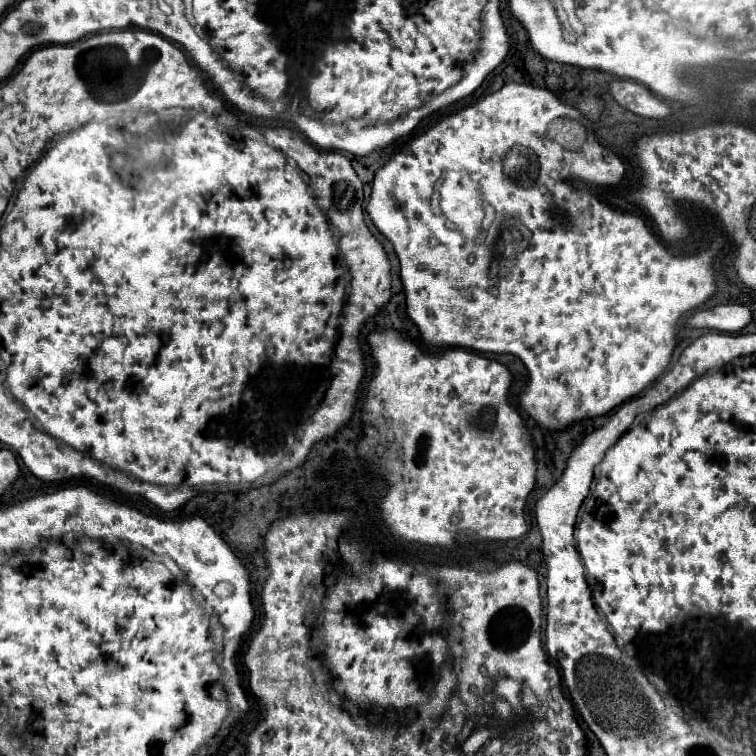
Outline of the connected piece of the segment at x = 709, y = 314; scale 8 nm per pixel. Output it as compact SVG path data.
M719 305L713 309L697 311L691 317L689 325L715 329L715 331L723 331L723 333L739 333L751 321L753 321L751 309L747 309L745 305Z

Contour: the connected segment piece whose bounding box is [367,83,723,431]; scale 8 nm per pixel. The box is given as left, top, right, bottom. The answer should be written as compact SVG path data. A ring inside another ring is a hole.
M505 83L499 91L487 95L485 99L473 103L471 107L465 107L463 111L441 119L437 125L433 125L425 133L411 139L401 149L401 153L395 153L385 163L385 167L381 167L375 173L373 193L371 193L371 201L367 205L367 213L373 221L373 225L391 241L391 245L401 261L401 283L405 287L405 297L407 297L407 315L417 325L423 345L439 347L439 349L441 347L467 347L467 349L483 351L483 353L511 353L511 355L521 357L521 361L525 363L525 367L529 371L529 383L525 385L525 389L519 395L519 405L531 419L535 419L541 427L545 427L549 431L565 431L569 427L569 423L575 423L581 419L591 419L591 417L601 417L601 415L609 413L613 407L621 405L623 401L627 401L627 399L639 395L643 389L647 389L649 383L653 383L667 369L673 349L675 349L677 321L687 311L697 309L703 303L707 303L717 291L713 263L715 263L717 253L723 249L723 239L719 235L711 235L711 243L707 249L691 253L691 255L675 255L675 253L667 251L667 247L647 227L642 216L611 207L601 197L599 185L621 183L621 179L625 175L625 163L611 149L603 147L597 141L597 137L593 135L593 129L587 129L584 126L587 137L585 137L585 141L579 141L581 143L579 147L563 145L563 141L561 143L553 141L547 135L547 127L551 127L551 123L557 119L569 121L570 118L565 117L579 119L585 123L585 117L581 115L579 109L565 105L549 89L541 89L541 87L533 87L533 85L525 85L525 83ZM492 202L501 202L501 215L493 217L493 221L489 223L485 219L490 214L492 215ZM557 209L563 211L571 223L559 223L555 219ZM505 221L511 221L513 225L506 226L497 238L499 227Z

